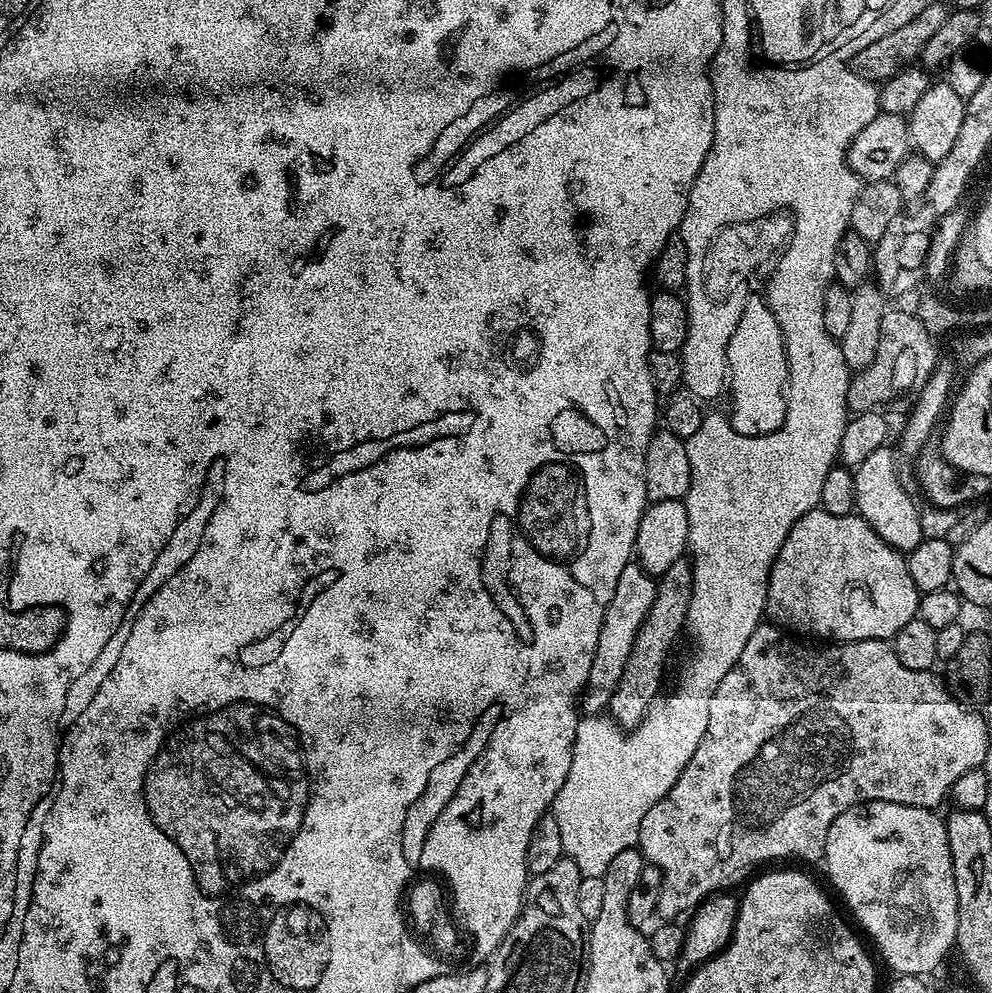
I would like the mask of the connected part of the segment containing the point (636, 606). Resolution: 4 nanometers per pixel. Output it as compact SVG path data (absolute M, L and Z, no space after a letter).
M630 562L626 570L622 570L618 578L618 586L614 586L614 598L610 598L610 606L606 606L606 618L602 618L598 650L594 654L586 691L582 696L582 708L585 713L600 714L609 707L612 693L615 692L616 684L622 678L622 672L630 658L640 624L650 614L650 608L654 606L656 585L657 581L649 576L639 563Z

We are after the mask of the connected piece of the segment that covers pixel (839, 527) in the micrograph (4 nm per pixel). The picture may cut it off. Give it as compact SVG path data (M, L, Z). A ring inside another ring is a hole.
M819 506L811 508L794 526L790 528L790 534L786 534L786 542L782 542L782 550L778 550L778 558L772 564L770 578L768 579L768 606L767 615L771 617L777 625L787 626L789 629L797 628L800 632L805 632L808 636L817 636L820 642L839 642L849 644L859 640L887 640L891 641L911 620L917 619L920 611L921 592L914 586L914 578L910 578L910 570L905 553L891 548L889 544L884 544L878 534L874 534L872 527L863 520L858 514L850 516L839 516L830 514Z

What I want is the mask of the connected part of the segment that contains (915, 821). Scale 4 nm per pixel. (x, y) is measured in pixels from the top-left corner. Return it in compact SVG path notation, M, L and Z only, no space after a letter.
M870 800L861 802L855 808L847 808L841 816L836 816L828 828L826 842L824 843L823 867L828 867L828 876L832 879L834 887L840 891L842 899L848 903L850 911L856 915L856 920L868 931L870 939L876 943L880 956L893 968L893 973L902 976L927 977L953 951L958 930L958 890L954 882L954 866L948 845L948 825L943 815L937 814L931 808L915 808L909 804L895 804L889 800Z

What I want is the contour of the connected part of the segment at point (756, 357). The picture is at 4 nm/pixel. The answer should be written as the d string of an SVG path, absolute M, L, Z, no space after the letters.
M763 295L748 297L742 318L738 318L734 334L730 334L728 380L736 380L736 405L730 417L734 430L743 436L768 436L778 431L786 418L788 405L788 359L776 314L764 301Z

